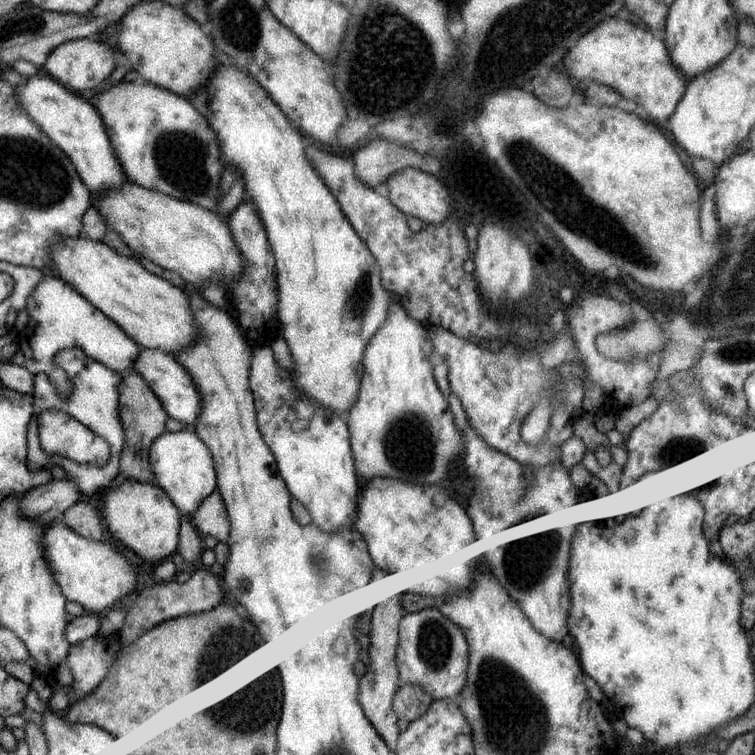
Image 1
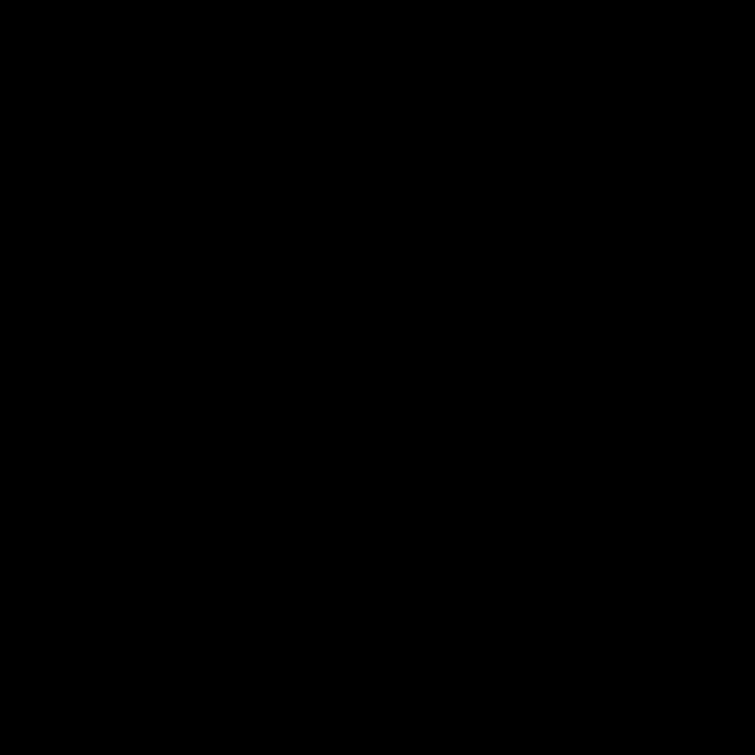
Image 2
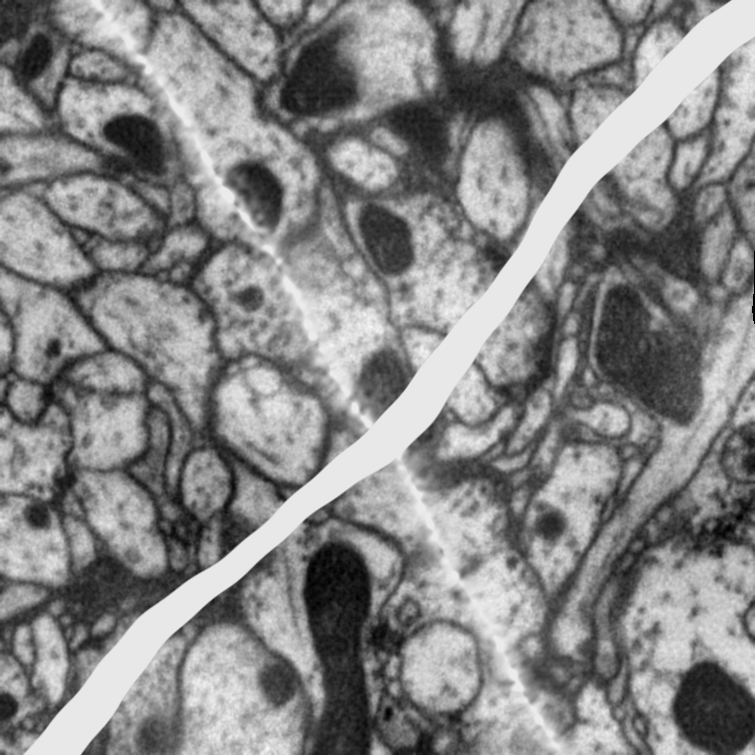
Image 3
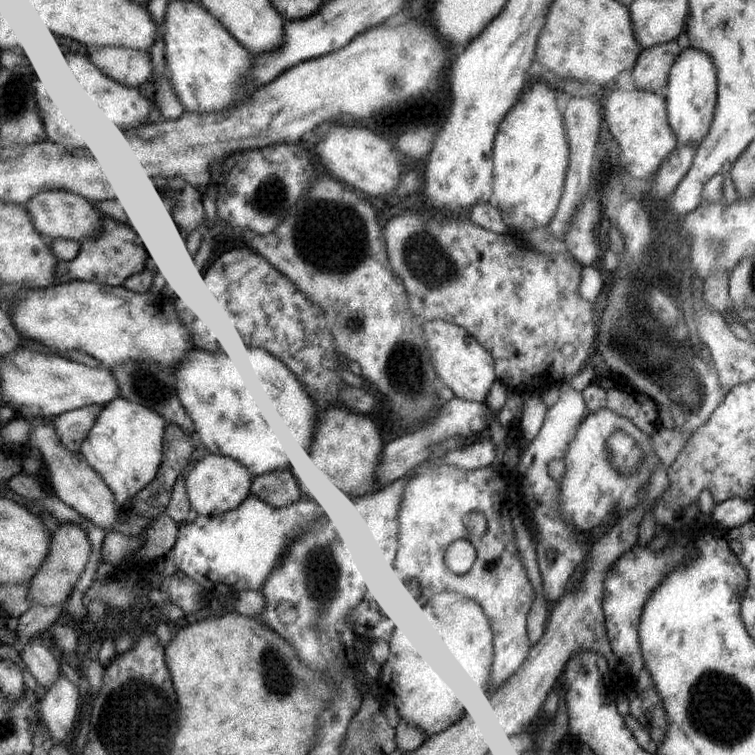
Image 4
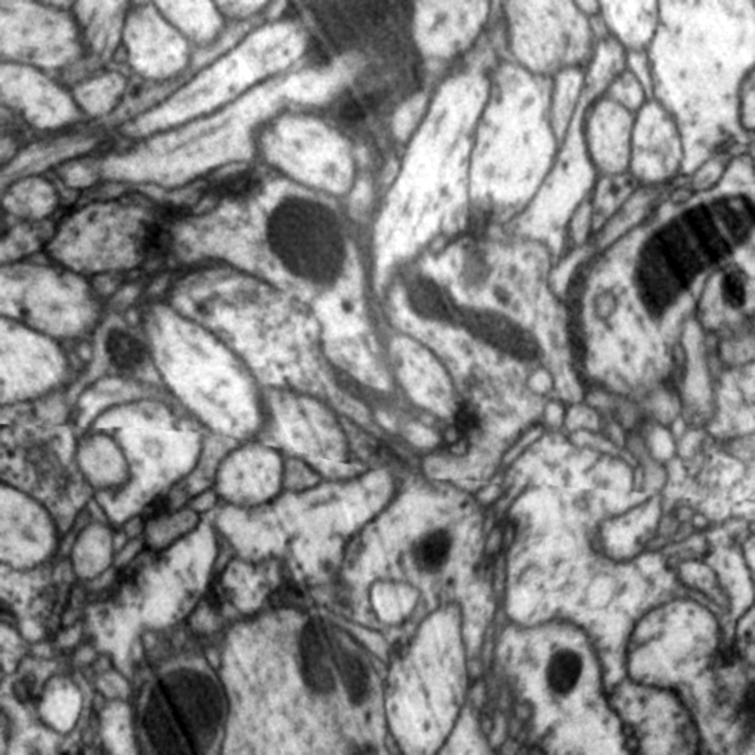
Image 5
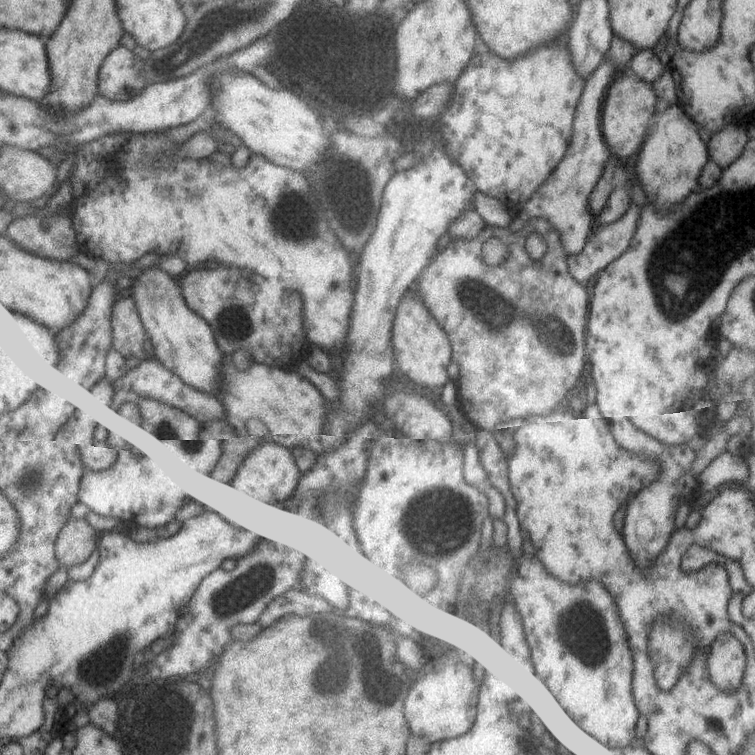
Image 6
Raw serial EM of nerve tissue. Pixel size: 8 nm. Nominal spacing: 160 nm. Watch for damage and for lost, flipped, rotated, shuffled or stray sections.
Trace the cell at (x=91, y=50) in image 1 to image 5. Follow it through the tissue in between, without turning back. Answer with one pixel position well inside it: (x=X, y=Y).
(x=101, y=95)

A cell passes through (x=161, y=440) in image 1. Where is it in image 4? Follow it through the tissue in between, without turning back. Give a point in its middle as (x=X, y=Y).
(x=217, y=485)

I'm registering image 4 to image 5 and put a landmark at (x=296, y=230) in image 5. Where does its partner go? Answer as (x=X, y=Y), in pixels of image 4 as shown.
(x=309, y=215)

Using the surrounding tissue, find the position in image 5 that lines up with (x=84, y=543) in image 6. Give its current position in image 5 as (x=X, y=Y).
(x=101, y=540)

